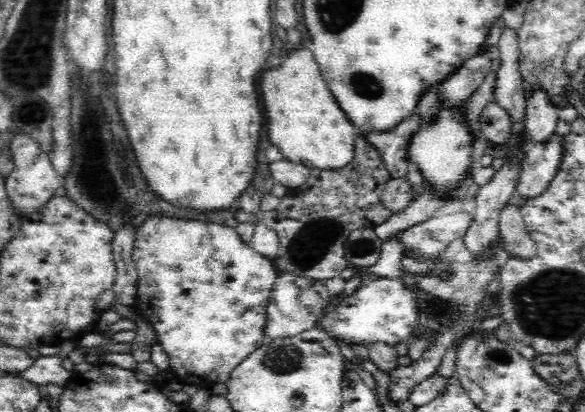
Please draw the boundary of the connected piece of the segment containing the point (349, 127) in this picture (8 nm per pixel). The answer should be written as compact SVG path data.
M296 51L284 65L264 73L260 89L270 141L280 147L284 158L311 169L337 169L353 162L357 127L332 99L312 51Z

